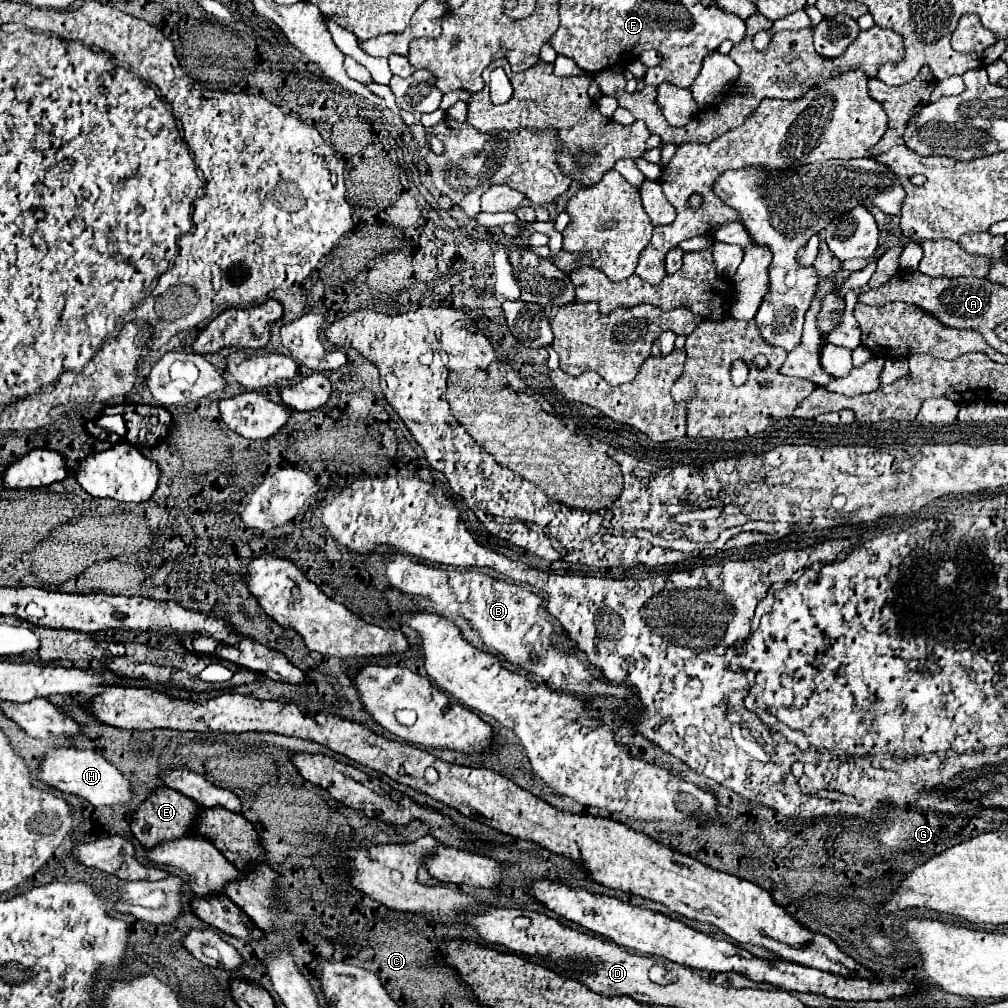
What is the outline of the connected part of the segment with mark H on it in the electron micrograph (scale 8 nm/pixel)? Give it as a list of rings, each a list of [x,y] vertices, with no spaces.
[[[52,749],[40,765],[40,779],[60,791],[74,793],[90,801],[94,807],[102,805],[126,805],[132,799],[132,785],[124,773],[108,763],[96,751],[80,751],[80,749]]]

